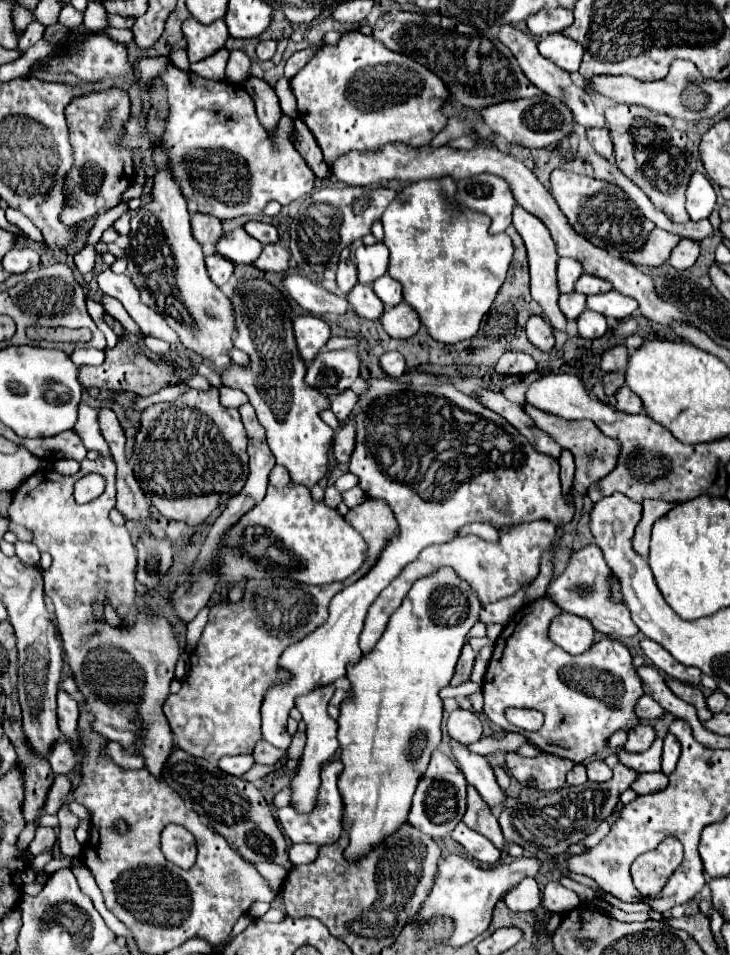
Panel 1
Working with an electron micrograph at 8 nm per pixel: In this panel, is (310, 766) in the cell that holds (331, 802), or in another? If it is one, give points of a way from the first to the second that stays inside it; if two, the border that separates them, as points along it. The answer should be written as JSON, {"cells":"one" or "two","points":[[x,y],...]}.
{"cells":"two","points":[[289,807],[294,808],[302,815],[309,815],[315,809],[318,802],[319,788],[321,787],[320,775],[322,767],[333,759]]}

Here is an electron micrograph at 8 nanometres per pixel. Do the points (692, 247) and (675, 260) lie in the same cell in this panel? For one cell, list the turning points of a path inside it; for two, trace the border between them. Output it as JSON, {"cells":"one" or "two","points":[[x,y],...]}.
{"cells":"one","points":[[679,260]]}

